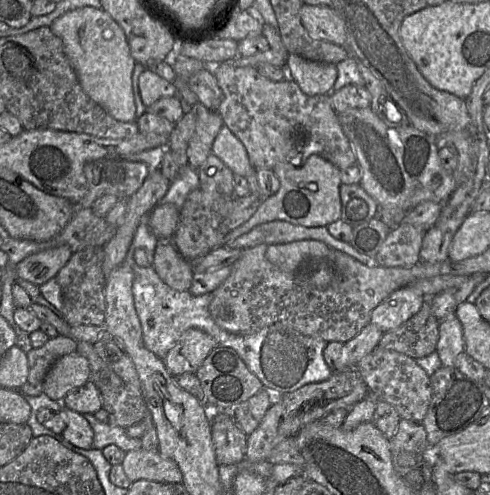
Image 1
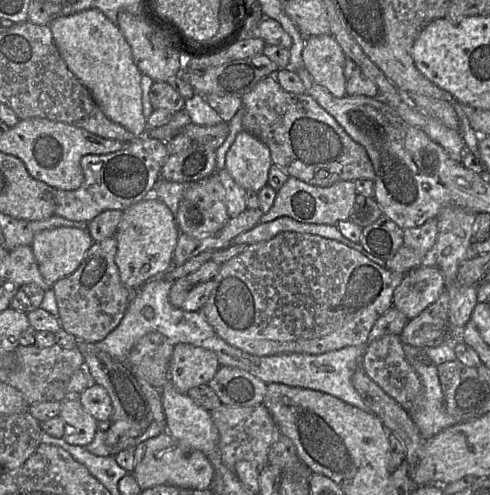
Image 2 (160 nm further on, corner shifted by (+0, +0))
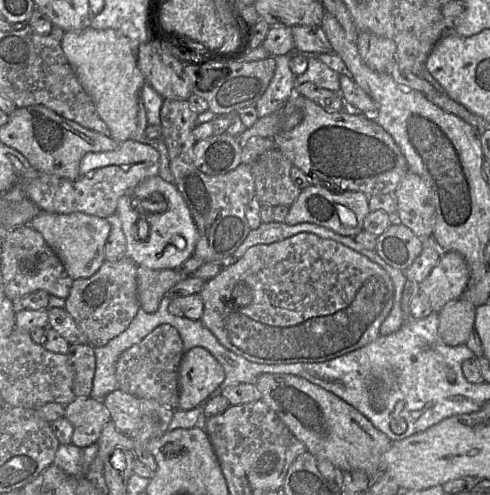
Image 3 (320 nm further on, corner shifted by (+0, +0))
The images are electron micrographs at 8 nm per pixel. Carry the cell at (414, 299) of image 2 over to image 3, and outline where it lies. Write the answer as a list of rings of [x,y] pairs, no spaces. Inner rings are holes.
[[[443,252],[430,274],[418,284],[418,293],[429,299],[433,312],[461,297],[469,283],[469,268],[457,252]]]

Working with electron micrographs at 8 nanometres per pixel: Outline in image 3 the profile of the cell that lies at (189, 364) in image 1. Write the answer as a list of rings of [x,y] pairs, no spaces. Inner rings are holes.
[[[194,347],[185,352],[179,369],[178,409],[203,405],[224,379],[223,366],[206,348]]]

